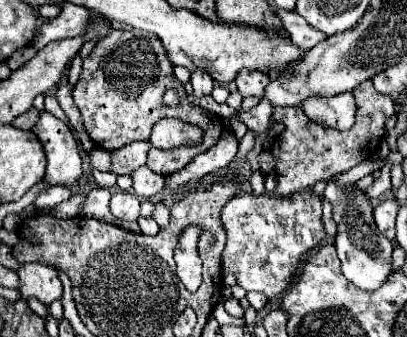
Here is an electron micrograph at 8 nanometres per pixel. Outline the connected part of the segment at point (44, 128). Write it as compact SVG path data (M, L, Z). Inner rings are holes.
M41 111L41 117L33 127L33 133L41 139L47 155L47 171L43 181L51 187L75 185L83 175L83 161L71 129L51 113Z

